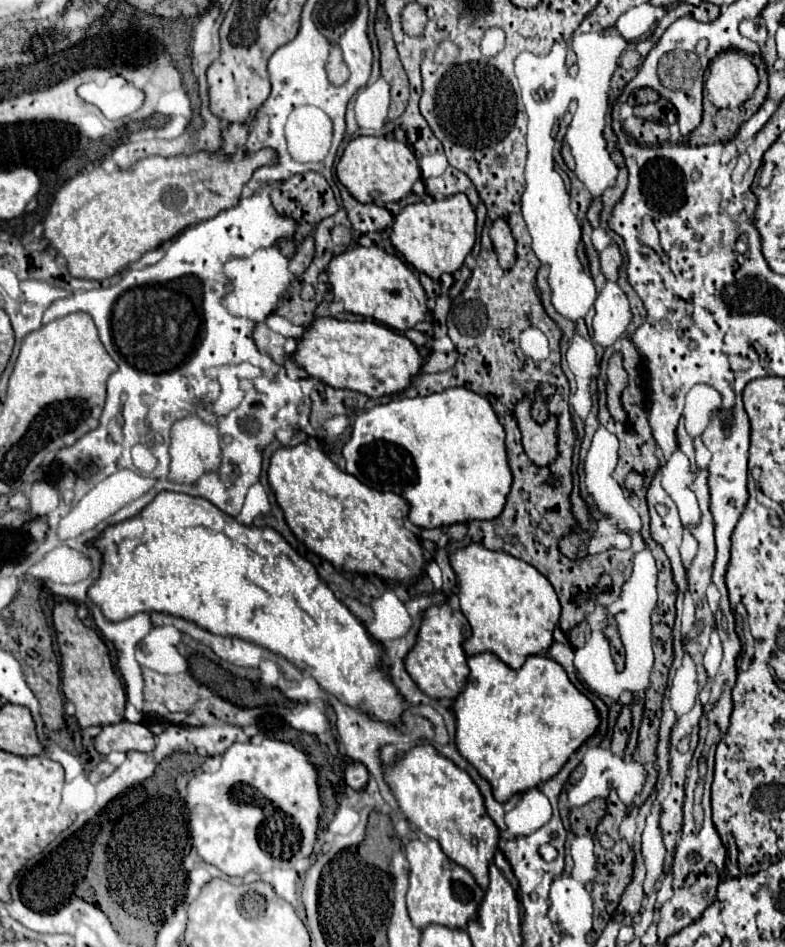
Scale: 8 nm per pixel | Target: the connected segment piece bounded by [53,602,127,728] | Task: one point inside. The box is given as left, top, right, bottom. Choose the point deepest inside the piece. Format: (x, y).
(89, 680)

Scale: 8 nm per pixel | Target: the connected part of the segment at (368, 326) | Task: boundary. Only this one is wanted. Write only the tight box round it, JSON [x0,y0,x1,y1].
[293,318,427,398]

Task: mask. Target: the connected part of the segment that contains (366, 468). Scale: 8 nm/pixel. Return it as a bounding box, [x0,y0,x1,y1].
[343,388,513,528]

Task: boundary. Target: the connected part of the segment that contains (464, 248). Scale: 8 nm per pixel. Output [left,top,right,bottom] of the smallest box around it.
[391,194,475,280]

